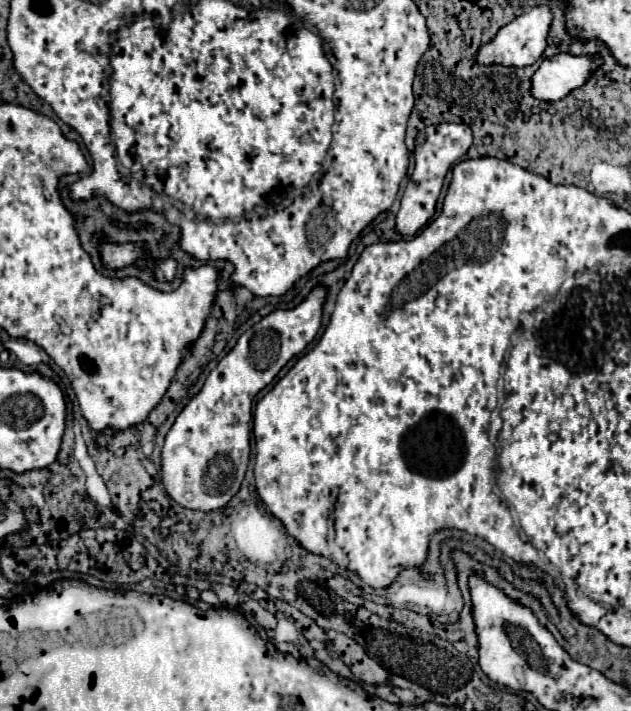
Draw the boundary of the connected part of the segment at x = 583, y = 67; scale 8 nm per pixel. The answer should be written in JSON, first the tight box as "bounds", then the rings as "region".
{"bounds":[531,54,601,102],"region":[[[555,54],[543,60],[531,76],[531,96],[541,102],[557,102],[571,90],[581,88],[599,64],[601,58],[595,56]]]}

